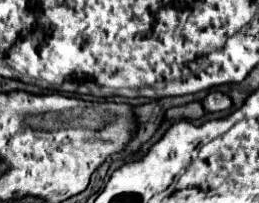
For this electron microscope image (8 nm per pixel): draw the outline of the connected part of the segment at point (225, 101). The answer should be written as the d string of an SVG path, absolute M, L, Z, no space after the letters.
M212 91L212 93L208 93L208 95L202 99L202 107L204 107L208 113L226 111L226 109L230 109L230 105L232 105L232 101L230 101L224 93L220 93L220 91Z

